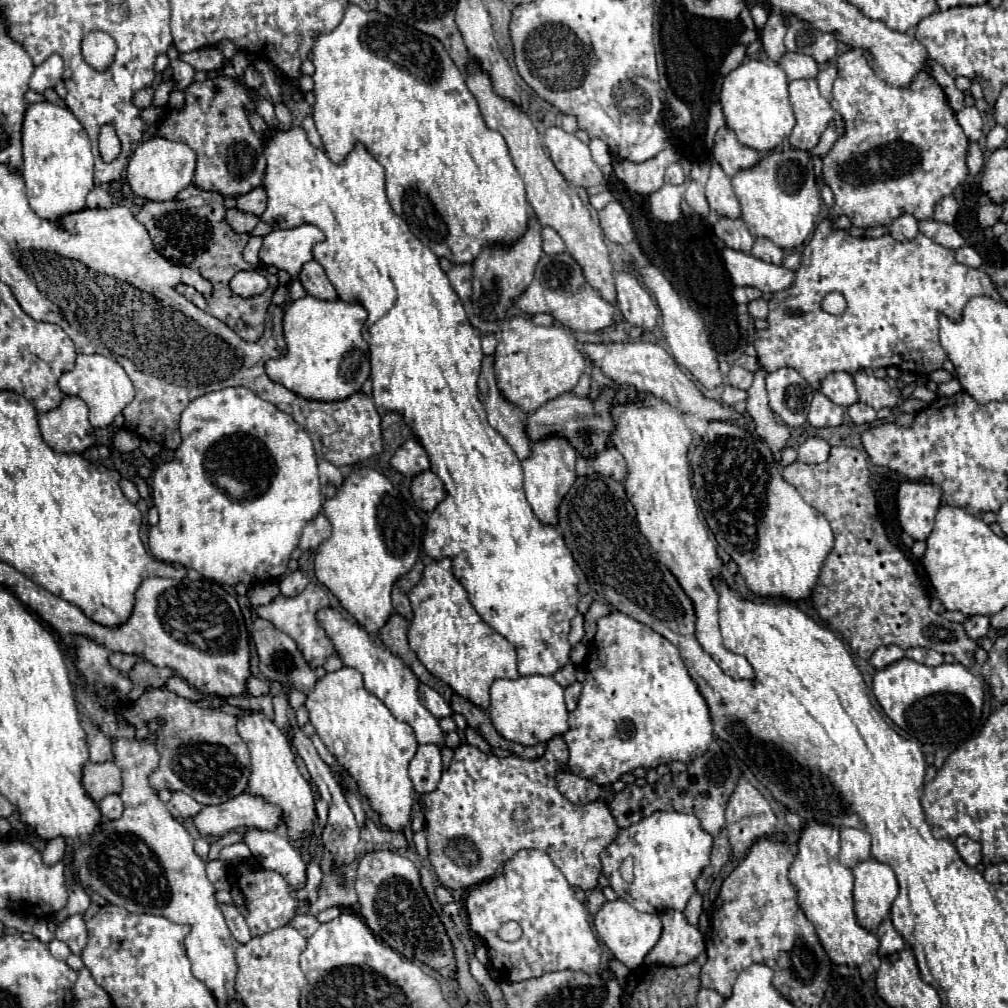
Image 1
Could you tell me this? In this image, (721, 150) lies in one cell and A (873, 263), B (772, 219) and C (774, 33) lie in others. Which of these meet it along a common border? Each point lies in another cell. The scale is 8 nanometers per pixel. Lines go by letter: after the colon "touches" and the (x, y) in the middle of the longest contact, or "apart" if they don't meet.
A: apart
B: touches (746, 167)
C: apart

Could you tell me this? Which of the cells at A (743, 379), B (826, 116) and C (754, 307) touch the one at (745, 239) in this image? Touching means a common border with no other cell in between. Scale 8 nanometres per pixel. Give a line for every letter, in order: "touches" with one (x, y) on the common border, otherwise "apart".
A: apart
B: apart
C: apart

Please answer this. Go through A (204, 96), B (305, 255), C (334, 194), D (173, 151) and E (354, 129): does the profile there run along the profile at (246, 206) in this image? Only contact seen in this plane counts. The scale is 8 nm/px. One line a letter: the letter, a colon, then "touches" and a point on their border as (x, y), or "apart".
A: touches (249, 191)
B: apart
C: touches (266, 199)
D: apart
E: apart

